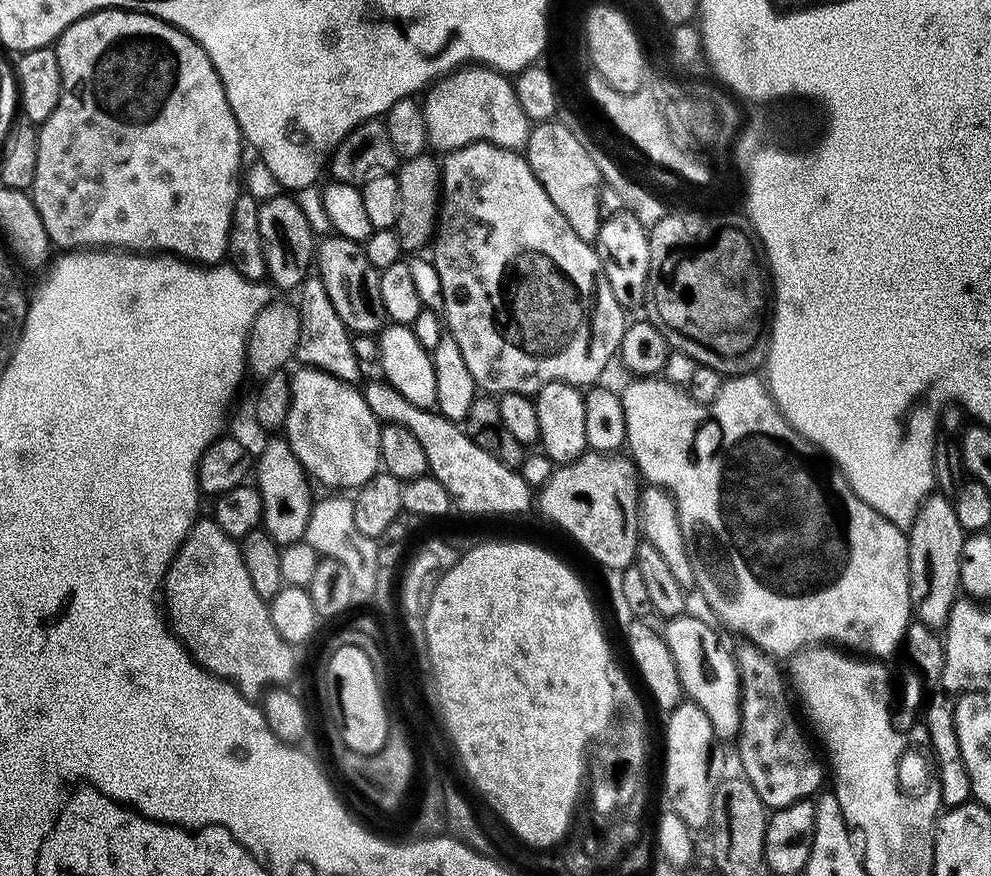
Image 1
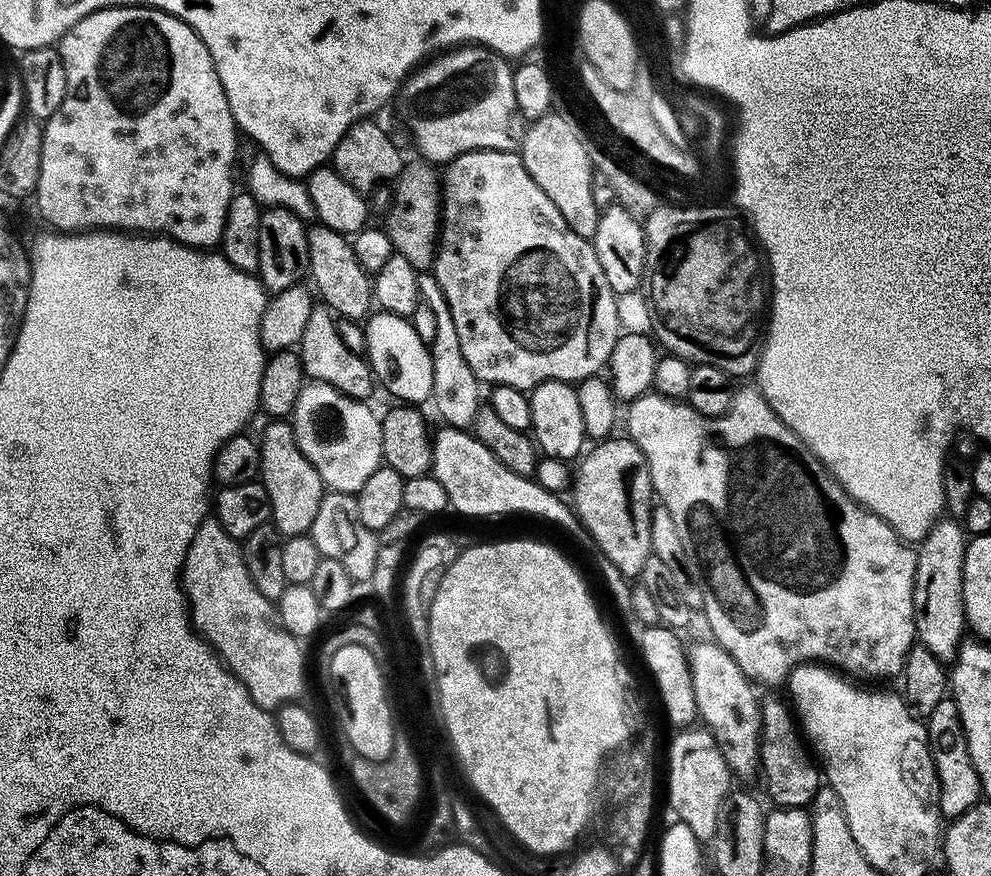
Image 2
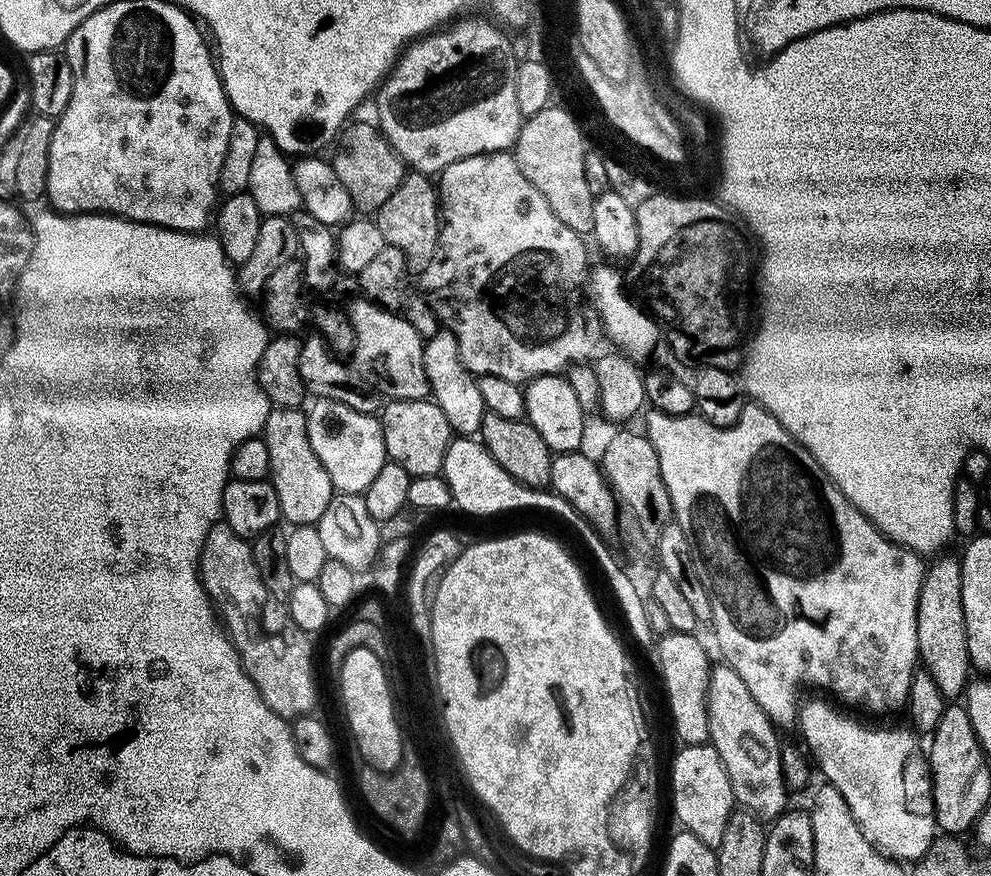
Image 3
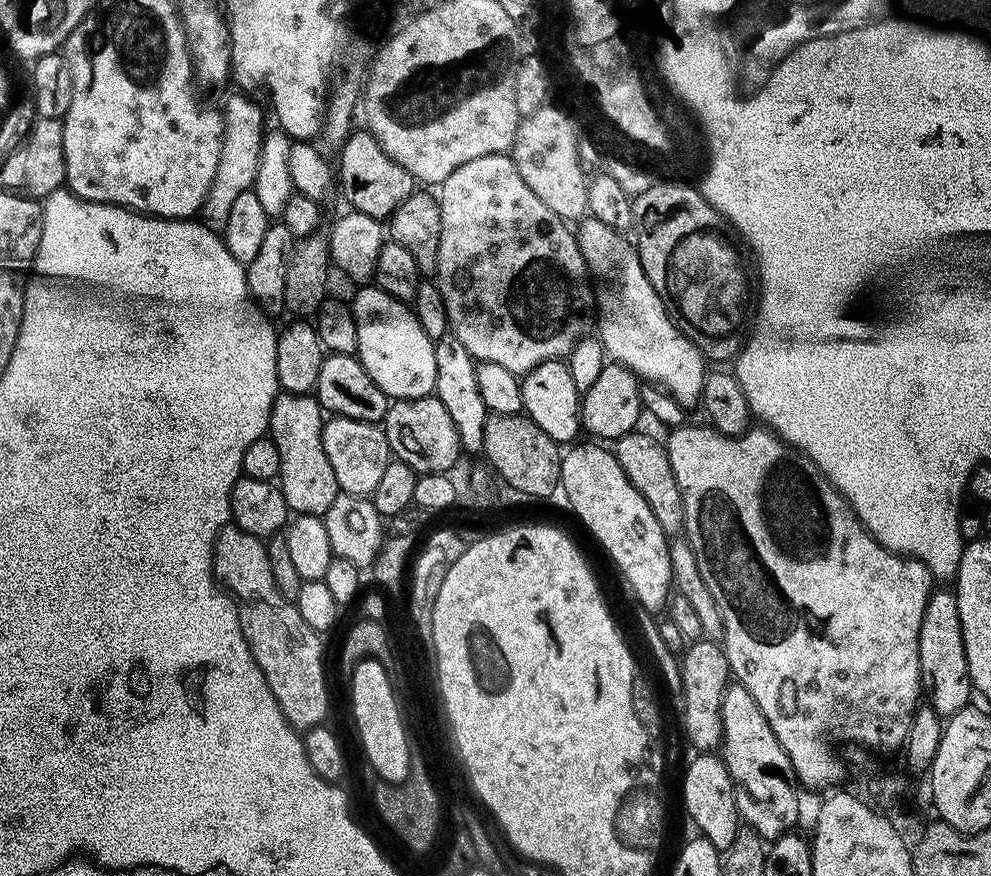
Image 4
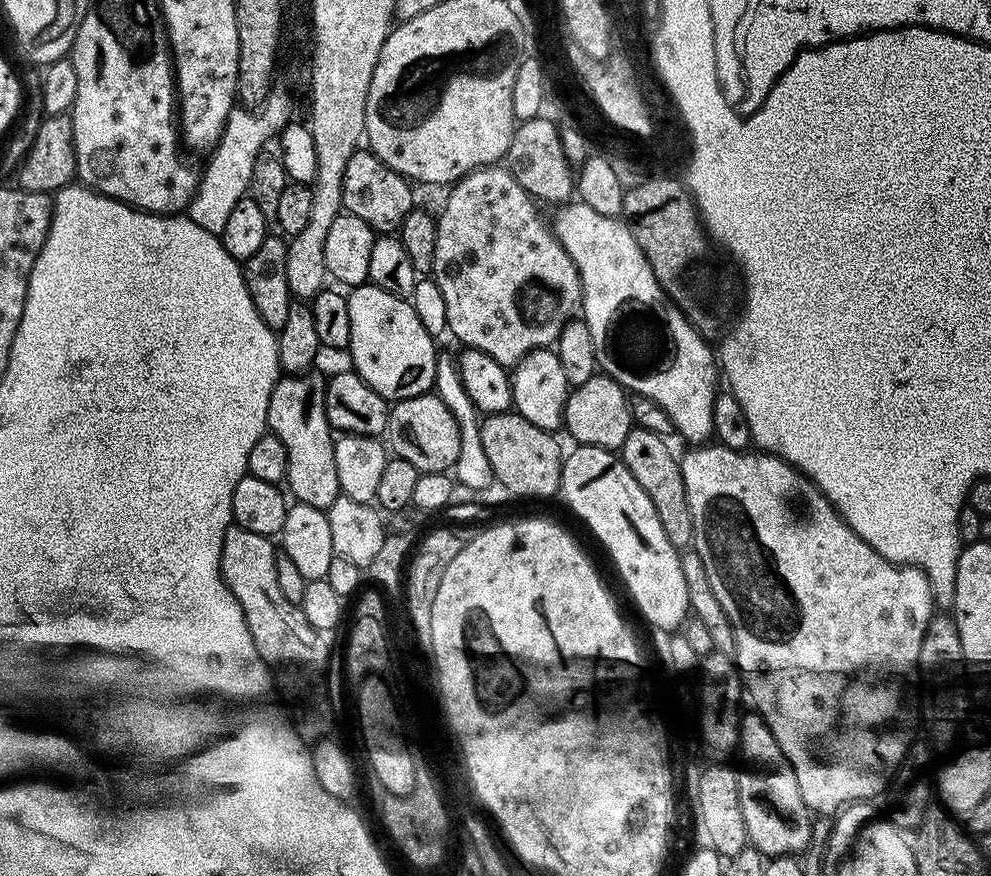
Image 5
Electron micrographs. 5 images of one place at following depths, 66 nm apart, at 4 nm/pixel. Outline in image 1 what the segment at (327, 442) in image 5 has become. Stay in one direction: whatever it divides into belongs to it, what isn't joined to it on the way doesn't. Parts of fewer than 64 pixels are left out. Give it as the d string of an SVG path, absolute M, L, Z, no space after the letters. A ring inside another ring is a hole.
M272 438L269 440L272 441L261 450L260 460L258 456L254 464L254 484L259 488L264 503L262 527L270 534L270 538L274 538L276 544L281 546L296 544L304 539L306 526L310 522L312 513L314 496L308 493L310 477L300 465L300 459L292 453L287 439Z

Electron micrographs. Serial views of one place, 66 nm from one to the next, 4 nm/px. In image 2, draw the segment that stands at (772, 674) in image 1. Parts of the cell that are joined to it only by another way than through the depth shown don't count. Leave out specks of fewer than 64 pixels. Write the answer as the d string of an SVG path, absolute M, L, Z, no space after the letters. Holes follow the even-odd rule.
M764 700L760 705L759 771L764 772L764 788L773 805L782 808L803 808L811 805L817 790L822 787L822 772L806 747L805 737L790 711L780 700Z

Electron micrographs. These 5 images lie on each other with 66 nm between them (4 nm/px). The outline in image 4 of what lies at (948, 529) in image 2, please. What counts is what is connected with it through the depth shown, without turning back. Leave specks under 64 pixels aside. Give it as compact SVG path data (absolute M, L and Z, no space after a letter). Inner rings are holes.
M933 591L922 614L922 626L918 630L918 666L923 691L928 691L927 703L937 710L955 710L969 707L974 696L970 670L966 662L966 646L962 642L962 622L958 618L958 602L955 591Z

